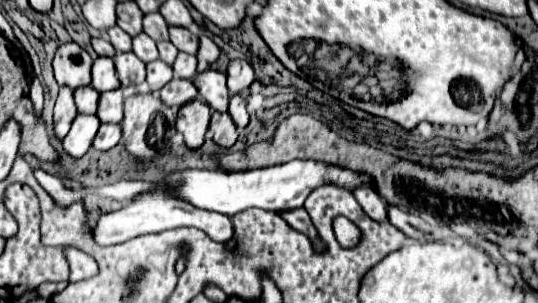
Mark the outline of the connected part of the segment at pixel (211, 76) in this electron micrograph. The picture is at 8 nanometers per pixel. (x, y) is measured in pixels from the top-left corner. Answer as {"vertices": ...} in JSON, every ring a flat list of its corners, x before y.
{"vertices":[[204,71,198,75,198,79,194,81,200,97,214,109,214,111,228,111,228,101,230,101,230,93,228,93,228,85,226,85,226,75,218,73,218,71]]}

